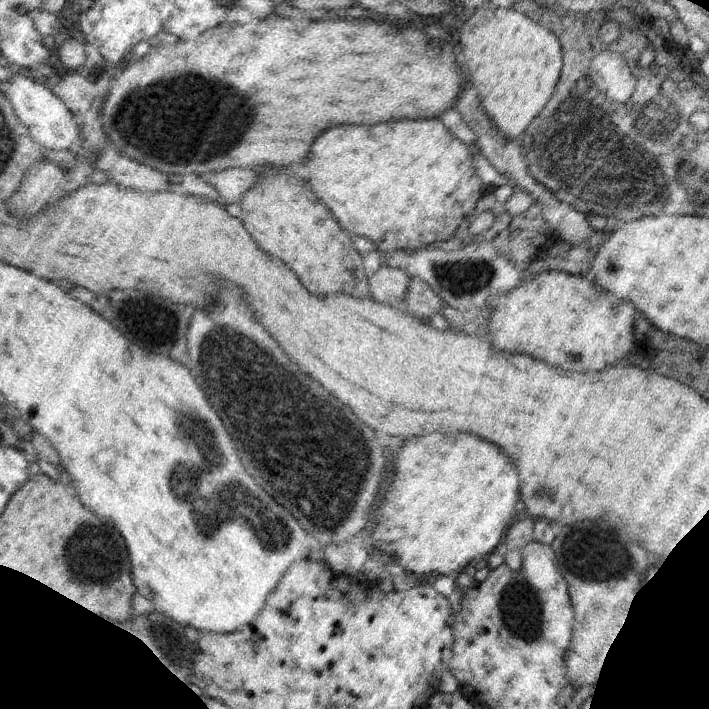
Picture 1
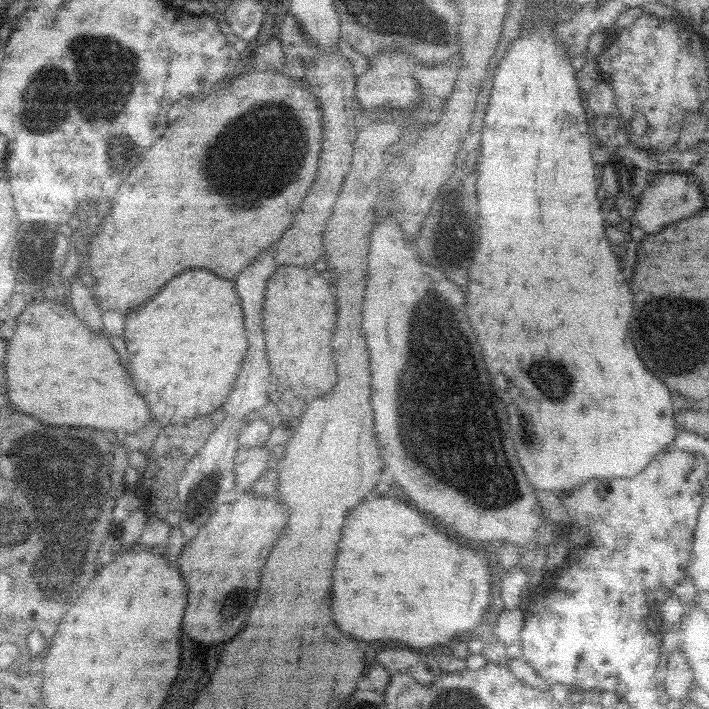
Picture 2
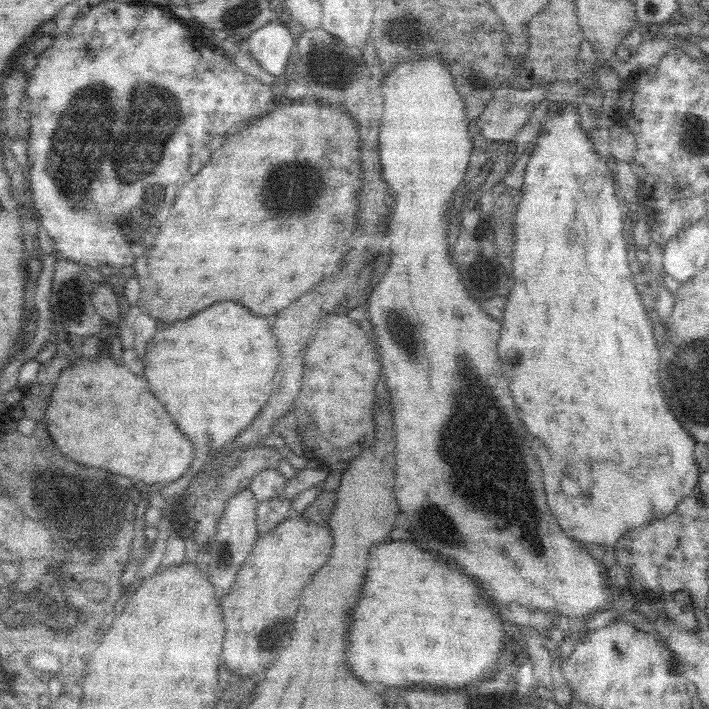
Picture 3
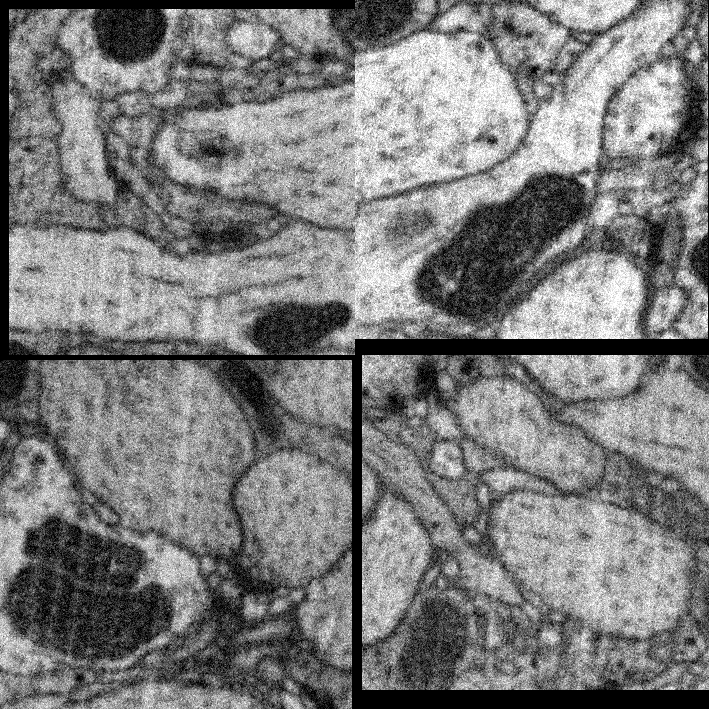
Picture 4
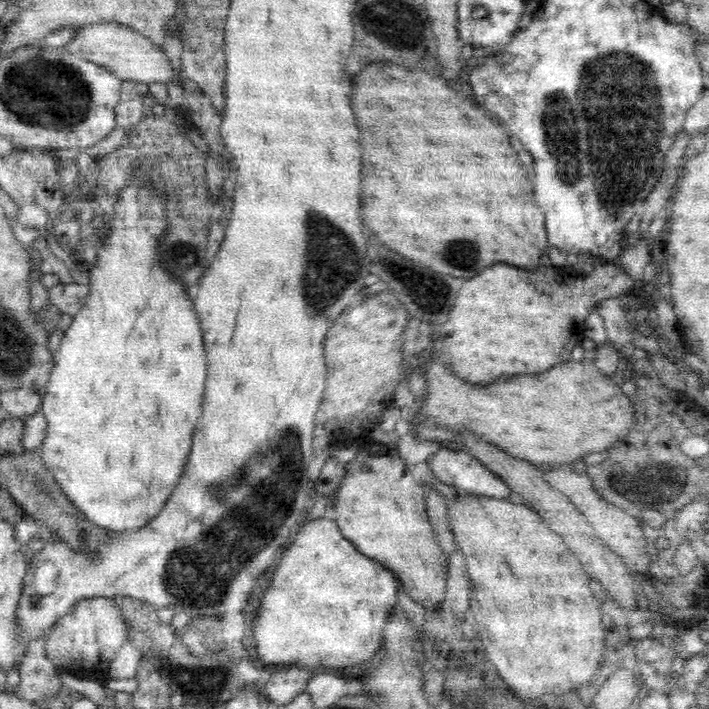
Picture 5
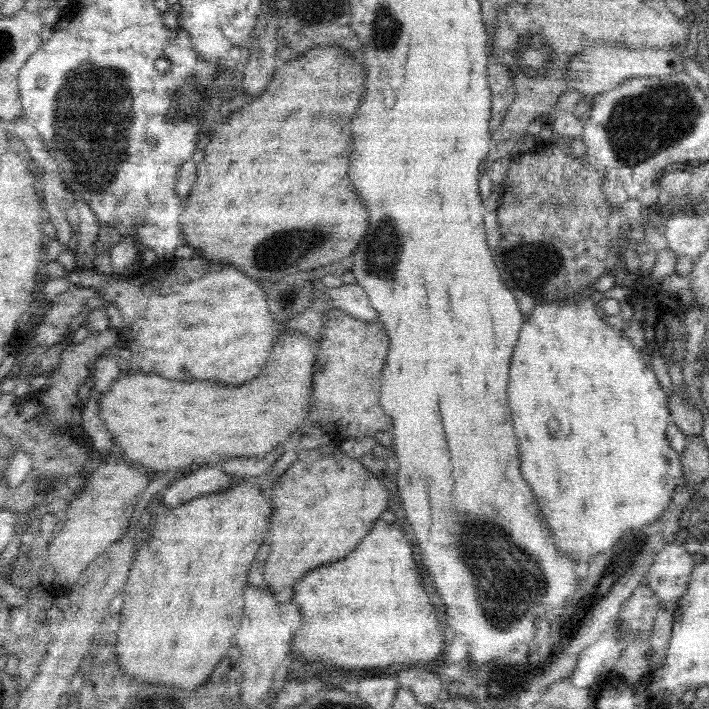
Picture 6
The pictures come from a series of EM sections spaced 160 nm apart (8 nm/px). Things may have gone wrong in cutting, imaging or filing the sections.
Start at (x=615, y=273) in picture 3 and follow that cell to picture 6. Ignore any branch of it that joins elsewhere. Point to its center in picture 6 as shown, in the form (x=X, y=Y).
(x=592, y=421)

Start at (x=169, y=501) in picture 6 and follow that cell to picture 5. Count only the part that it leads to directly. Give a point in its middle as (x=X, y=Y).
(x=468, y=476)

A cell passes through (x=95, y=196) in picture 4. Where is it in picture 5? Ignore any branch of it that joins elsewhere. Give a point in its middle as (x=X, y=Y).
(x=128, y=55)

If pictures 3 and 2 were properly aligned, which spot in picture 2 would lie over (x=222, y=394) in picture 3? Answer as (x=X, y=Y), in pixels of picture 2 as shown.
(x=193, y=357)

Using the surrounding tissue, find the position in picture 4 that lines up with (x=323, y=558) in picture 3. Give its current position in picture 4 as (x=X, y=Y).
(x=511, y=396)

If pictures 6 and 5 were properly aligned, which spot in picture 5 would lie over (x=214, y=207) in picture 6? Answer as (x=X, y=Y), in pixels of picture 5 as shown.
(x=507, y=210)

